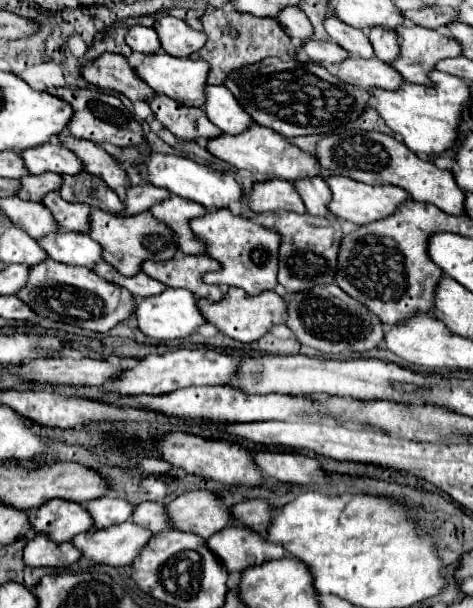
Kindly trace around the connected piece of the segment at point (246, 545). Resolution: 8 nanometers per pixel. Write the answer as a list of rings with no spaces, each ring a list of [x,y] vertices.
[[[232,525],[208,539],[208,547],[228,567],[228,571],[244,571],[250,565],[260,565],[286,555],[284,545],[270,543],[268,537],[250,531],[244,525]]]

